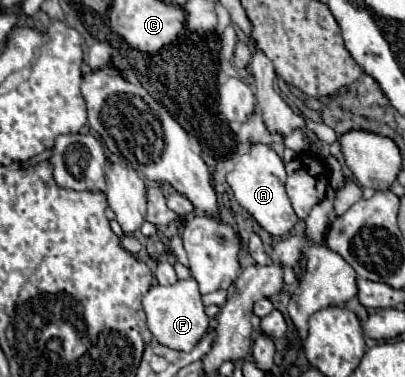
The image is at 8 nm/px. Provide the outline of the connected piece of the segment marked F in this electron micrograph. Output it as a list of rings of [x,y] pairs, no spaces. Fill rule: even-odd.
[[[190,279],[176,281],[174,285],[152,285],[150,291],[142,299],[144,313],[148,319],[148,329],[156,337],[160,345],[166,345],[176,351],[192,351],[196,343],[206,335],[208,331],[208,317],[204,313],[202,295],[198,291],[198,283]]]

